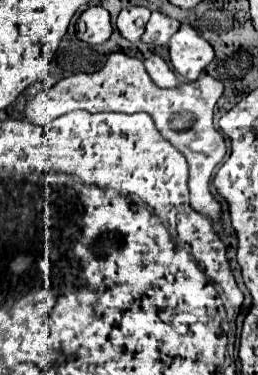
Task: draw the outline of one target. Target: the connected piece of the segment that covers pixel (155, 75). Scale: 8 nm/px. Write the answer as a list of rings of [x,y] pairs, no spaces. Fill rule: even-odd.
[[[151,55],[149,59],[145,59],[145,69],[147,69],[147,73],[155,85],[163,85],[163,87],[175,87],[177,85],[175,73],[169,69],[169,65],[159,55]]]

